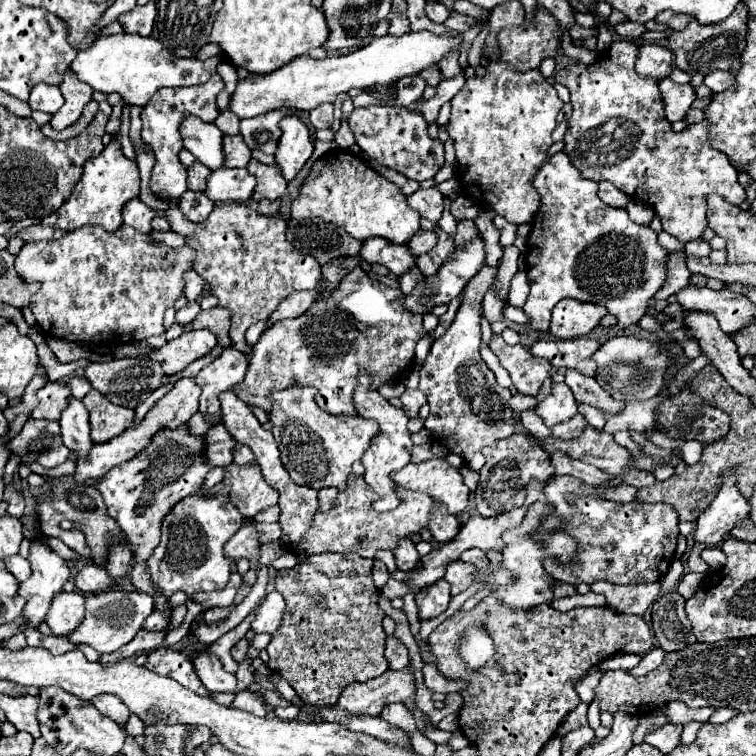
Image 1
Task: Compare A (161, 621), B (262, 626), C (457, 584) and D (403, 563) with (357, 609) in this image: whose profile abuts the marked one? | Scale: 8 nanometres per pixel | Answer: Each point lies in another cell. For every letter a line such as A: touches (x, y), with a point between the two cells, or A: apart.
A: apart
B: touches (284, 610)
C: apart
D: apart

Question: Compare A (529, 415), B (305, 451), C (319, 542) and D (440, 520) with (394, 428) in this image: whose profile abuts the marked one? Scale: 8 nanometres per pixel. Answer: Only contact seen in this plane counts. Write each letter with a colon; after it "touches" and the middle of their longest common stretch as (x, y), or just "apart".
A: apart
B: touches (377, 435)
C: touches (373, 498)
D: apart

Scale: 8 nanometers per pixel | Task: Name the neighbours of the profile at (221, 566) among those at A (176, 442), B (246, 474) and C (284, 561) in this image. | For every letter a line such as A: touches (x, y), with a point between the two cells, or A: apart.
A: touches (158, 544)
B: touches (231, 502)
C: apart

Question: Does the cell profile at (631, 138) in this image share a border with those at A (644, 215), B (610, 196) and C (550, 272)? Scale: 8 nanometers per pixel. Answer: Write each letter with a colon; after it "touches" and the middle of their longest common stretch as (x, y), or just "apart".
A: touches (644, 202)
B: touches (615, 186)
C: touches (577, 168)

